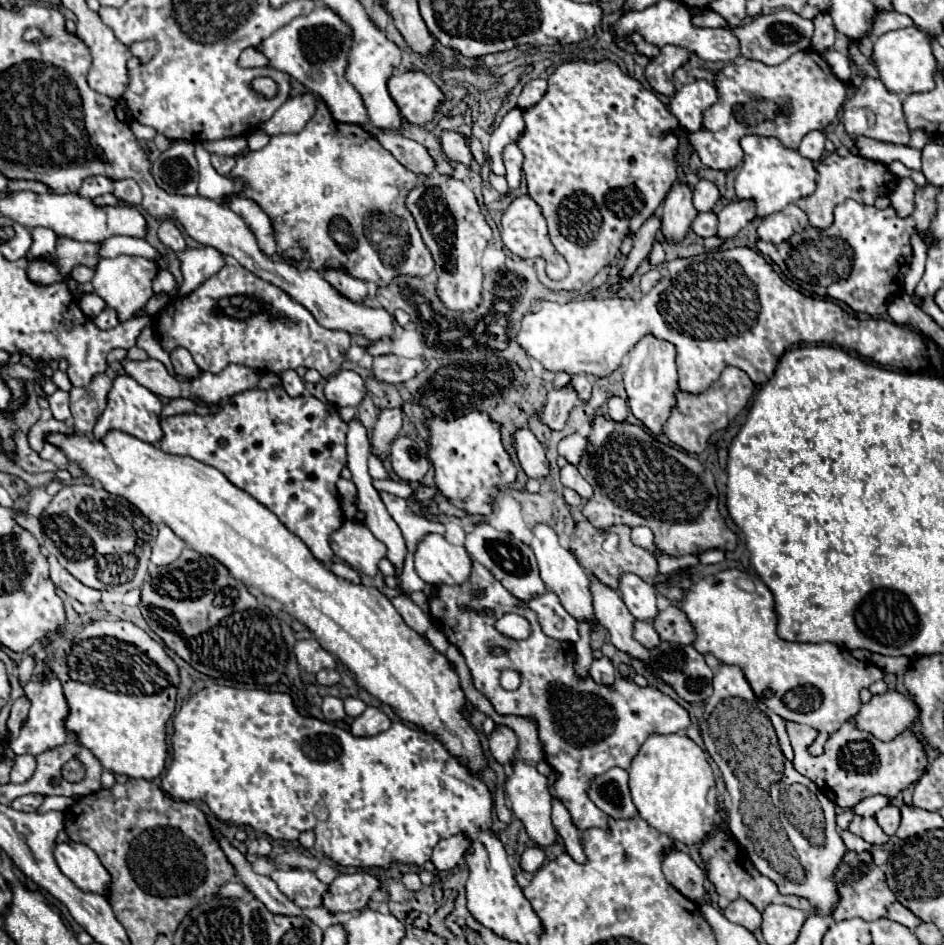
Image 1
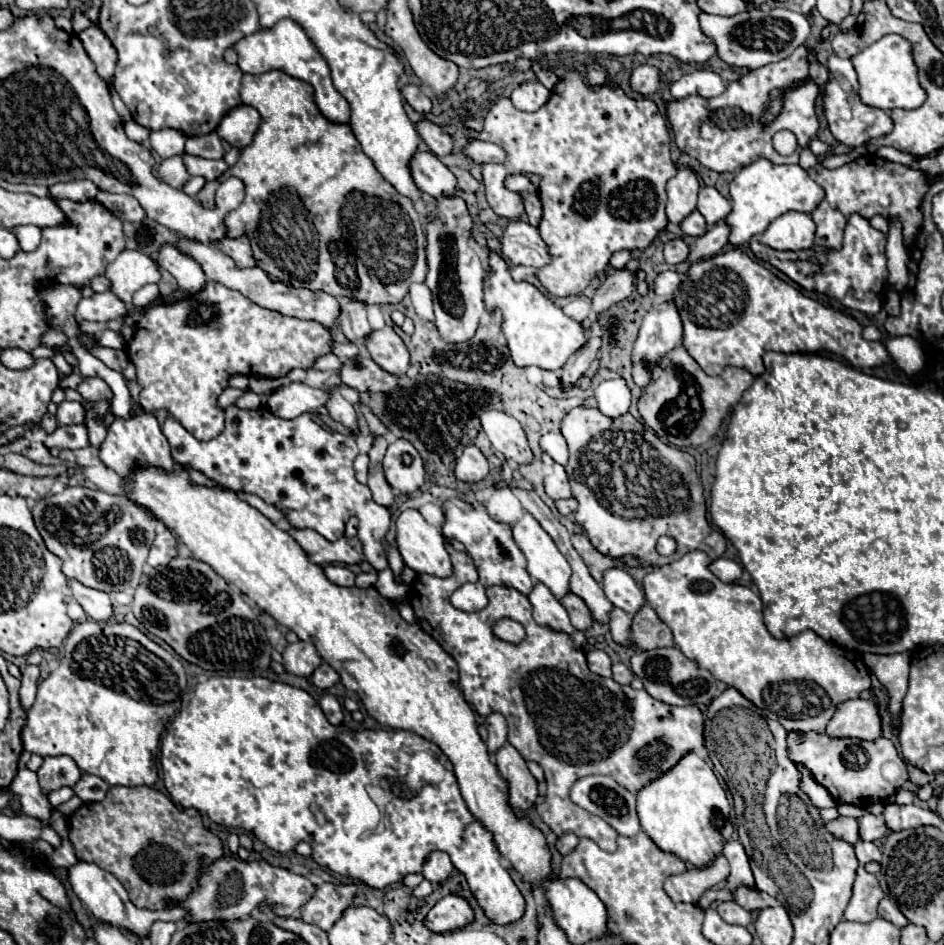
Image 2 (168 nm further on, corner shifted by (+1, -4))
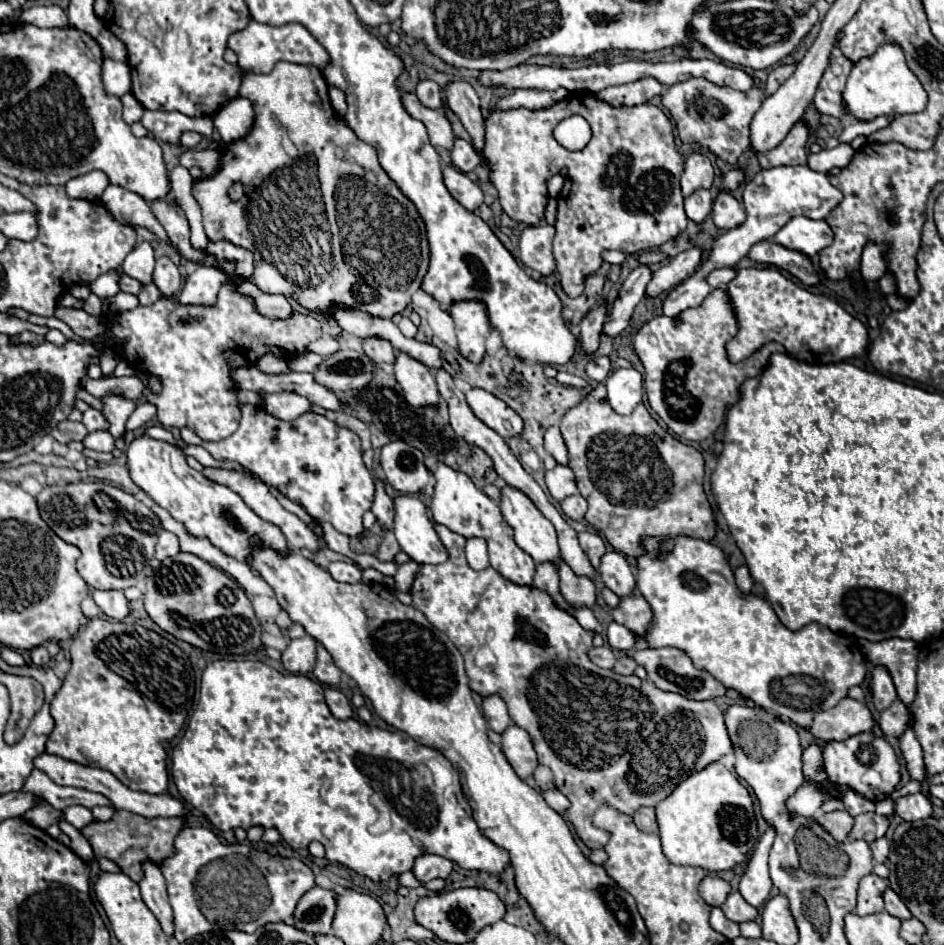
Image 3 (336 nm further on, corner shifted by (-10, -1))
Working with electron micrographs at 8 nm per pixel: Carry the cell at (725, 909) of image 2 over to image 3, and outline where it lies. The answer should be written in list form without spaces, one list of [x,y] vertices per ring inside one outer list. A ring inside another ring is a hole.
[[[737,891],[727,897],[727,901],[721,905],[721,909],[723,909],[725,917],[731,919],[731,921],[735,921],[735,923],[755,921],[759,917],[759,911],[755,907],[751,907]]]

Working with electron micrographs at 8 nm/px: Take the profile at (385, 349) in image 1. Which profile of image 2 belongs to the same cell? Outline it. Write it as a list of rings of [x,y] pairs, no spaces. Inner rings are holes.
[[[332,342],[332,354],[336,354],[338,358],[354,358],[358,354],[358,346],[352,342],[340,344],[340,342]]]

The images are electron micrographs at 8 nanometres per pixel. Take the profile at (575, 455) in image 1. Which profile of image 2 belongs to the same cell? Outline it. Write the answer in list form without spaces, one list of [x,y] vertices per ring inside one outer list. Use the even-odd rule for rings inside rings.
[[[546,432],[540,438],[540,448],[542,452],[546,452],[554,462],[566,466],[568,462],[568,446],[564,442],[564,436],[560,432]]]

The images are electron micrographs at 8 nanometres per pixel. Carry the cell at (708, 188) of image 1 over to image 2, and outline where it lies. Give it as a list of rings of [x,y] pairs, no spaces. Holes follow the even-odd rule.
[[[702,186],[700,194],[698,194],[698,210],[706,218],[706,224],[712,226],[712,224],[724,220],[730,214],[732,206],[716,188]]]

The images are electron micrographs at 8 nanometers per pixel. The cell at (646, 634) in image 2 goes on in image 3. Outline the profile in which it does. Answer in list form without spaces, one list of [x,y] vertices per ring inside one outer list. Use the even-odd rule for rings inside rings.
[[[635,593],[621,599],[619,607],[613,609],[613,619],[619,625],[625,625],[629,631],[635,631],[635,635],[643,635],[643,631],[651,627],[651,607],[647,607],[643,595]]]

